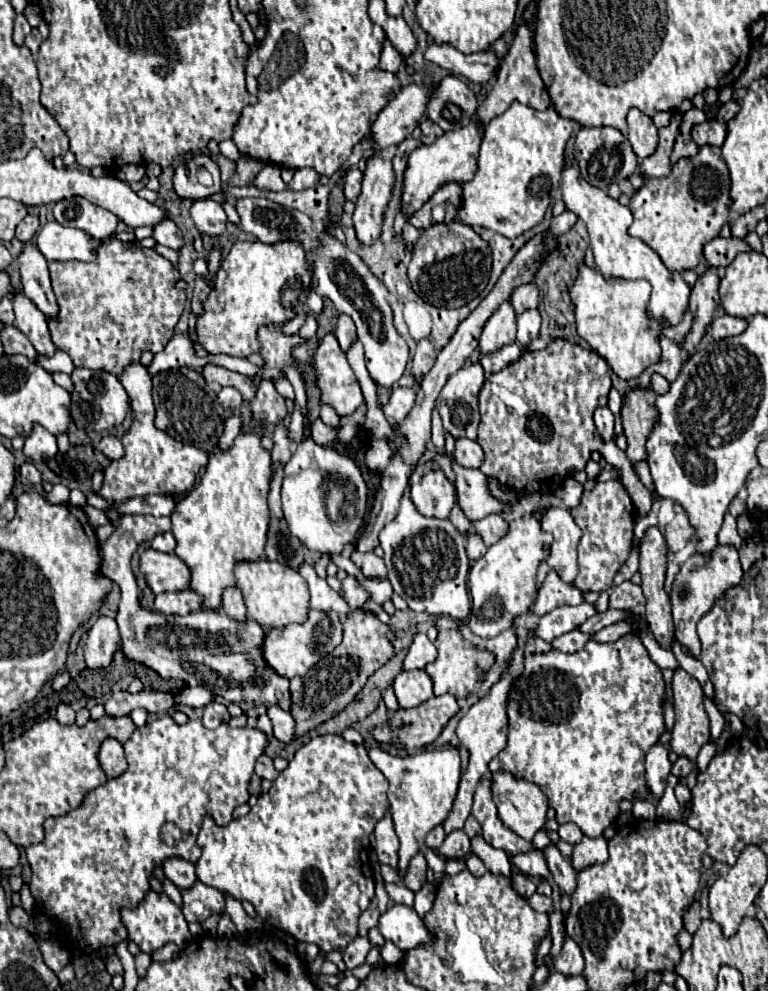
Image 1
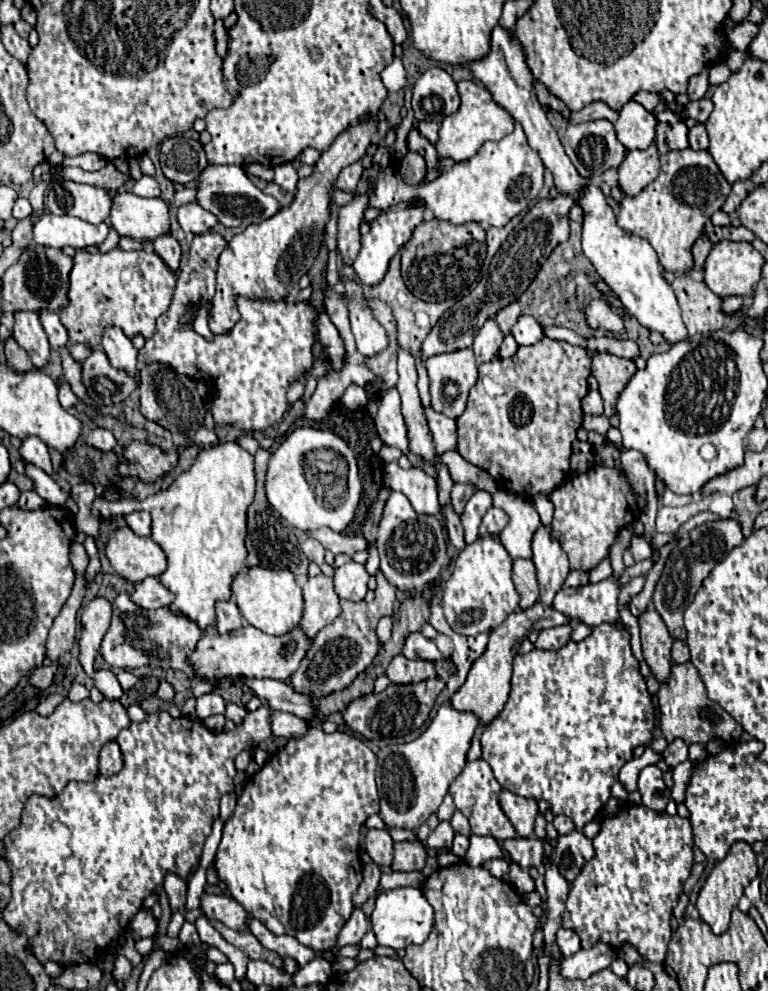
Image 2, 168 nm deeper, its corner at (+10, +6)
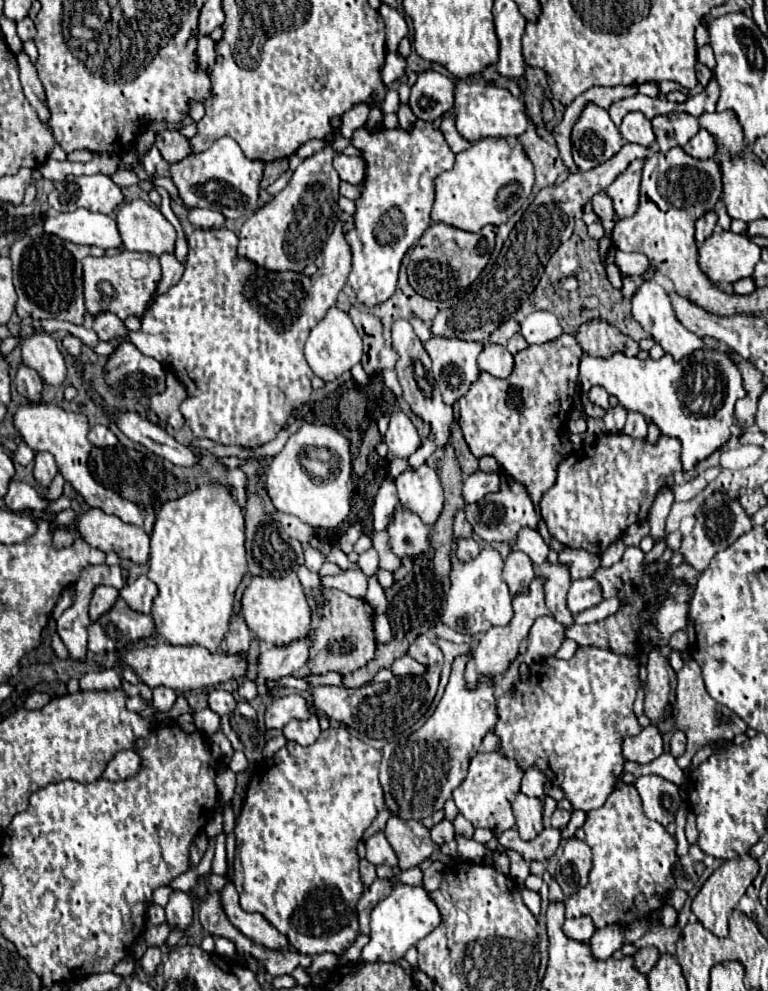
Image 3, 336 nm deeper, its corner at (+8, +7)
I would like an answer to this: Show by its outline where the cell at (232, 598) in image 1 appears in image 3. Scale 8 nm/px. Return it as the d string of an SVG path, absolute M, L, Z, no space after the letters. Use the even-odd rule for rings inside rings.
M239 613L239 615L231 617L231 625L225 635L225 645L227 645L229 653L247 653L249 643L251 643L251 633L247 629L243 615Z

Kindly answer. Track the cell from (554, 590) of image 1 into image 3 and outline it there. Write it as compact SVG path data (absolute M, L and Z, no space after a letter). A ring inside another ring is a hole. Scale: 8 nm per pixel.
M511 551L505 557L505 567L503 567L503 581L509 585L511 595L527 593L533 579L535 573L531 559L521 551Z

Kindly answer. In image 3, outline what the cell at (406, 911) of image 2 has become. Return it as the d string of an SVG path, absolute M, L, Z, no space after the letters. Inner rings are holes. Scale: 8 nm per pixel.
M397 885L393 891L377 903L371 913L371 941L363 947L359 961L375 963L375 961L395 961L403 957L409 947L413 947L419 939L429 935L441 921L439 909L429 899L427 891L421 885Z

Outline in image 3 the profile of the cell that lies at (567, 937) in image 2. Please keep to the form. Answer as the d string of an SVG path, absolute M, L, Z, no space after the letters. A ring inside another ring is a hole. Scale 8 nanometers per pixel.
M565 919L563 933L573 941L587 943L591 939L591 935L595 933L595 927L593 927L591 919Z

